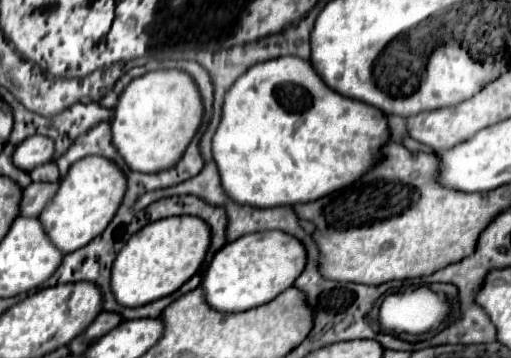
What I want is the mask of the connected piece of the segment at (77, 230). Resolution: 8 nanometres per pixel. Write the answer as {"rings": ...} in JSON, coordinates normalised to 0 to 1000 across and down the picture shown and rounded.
{"rings":[[[162,439],[115,506],[115,534],[104,550],[104,567],[88,578],[76,612],[108,690],[123,707],[143,707],[147,696],[166,690],[178,668],[198,656],[198,645],[229,595],[245,534],[249,500],[221,450],[205,439]]]}

